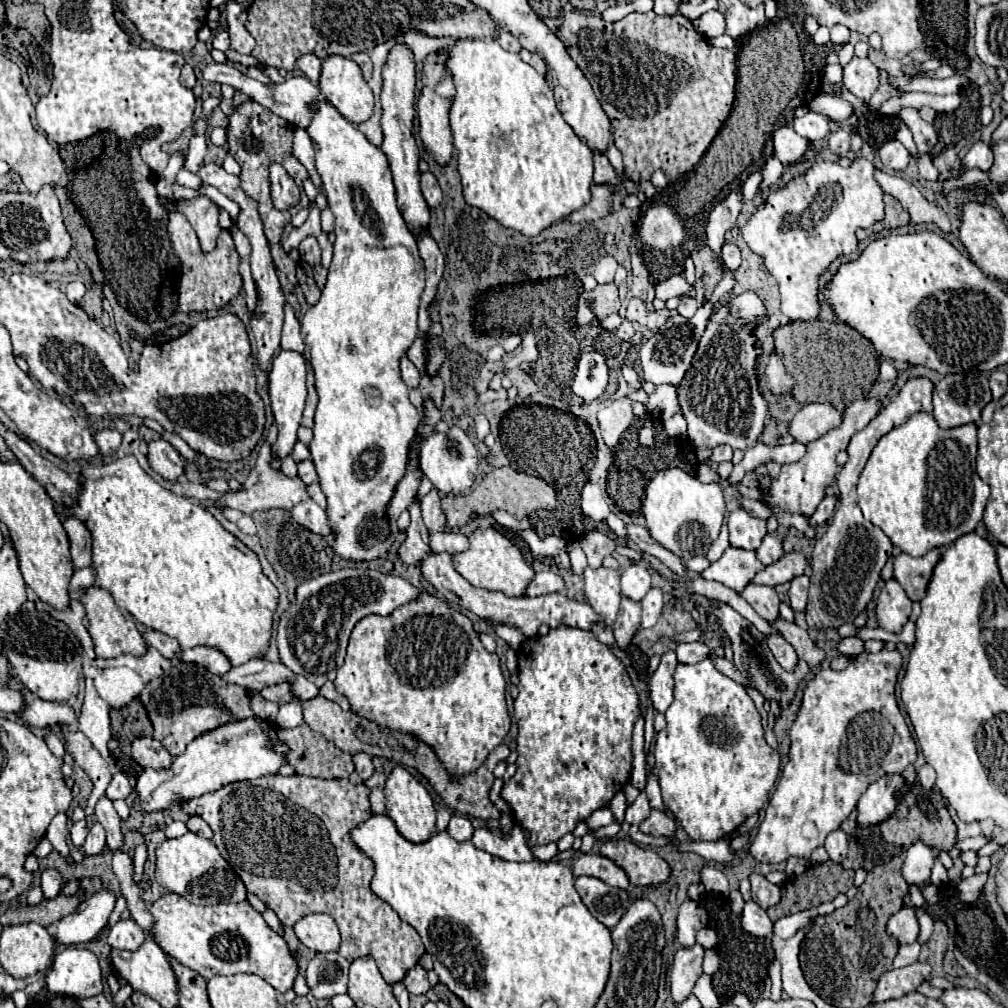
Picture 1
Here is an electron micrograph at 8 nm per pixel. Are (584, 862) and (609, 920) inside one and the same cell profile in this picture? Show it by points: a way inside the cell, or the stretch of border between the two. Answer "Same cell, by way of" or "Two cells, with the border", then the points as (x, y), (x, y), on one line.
Two cells, with the border (575, 878), (581, 876), (596, 877), (596, 879), (601, 879), (612, 887), (619, 887), (627, 891)

